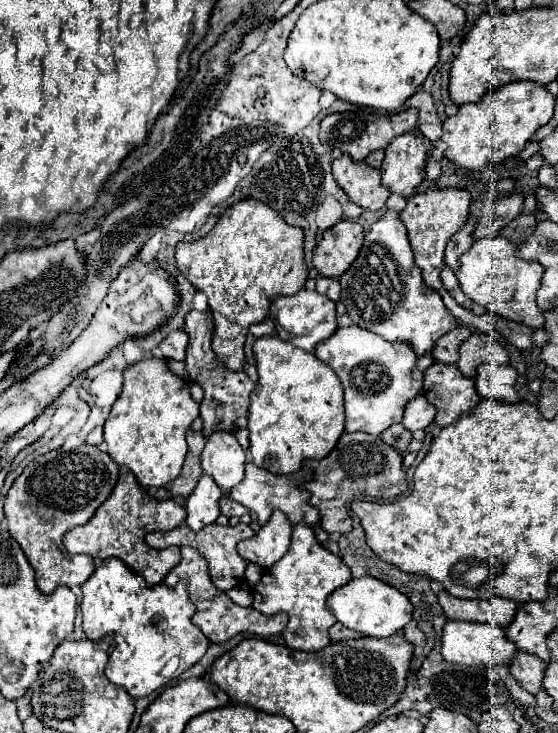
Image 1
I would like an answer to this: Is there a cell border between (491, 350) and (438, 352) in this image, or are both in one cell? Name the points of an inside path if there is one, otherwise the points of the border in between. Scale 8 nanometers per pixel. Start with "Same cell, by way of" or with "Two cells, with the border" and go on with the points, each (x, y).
Two cells, with the border (456, 364), (456, 362), (459, 360), (458, 350), (461, 346), (461, 343), (463, 343), (465, 339), (468, 339), (472, 334)

